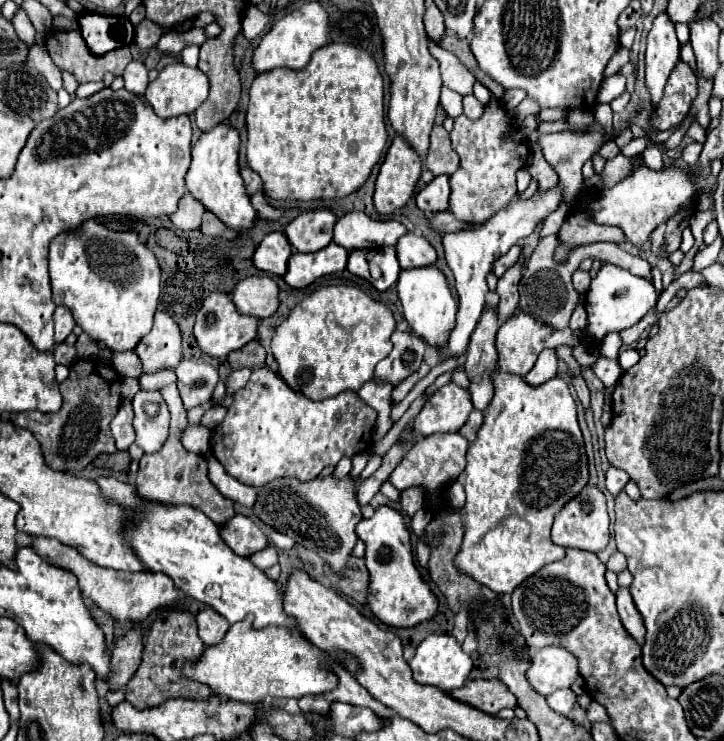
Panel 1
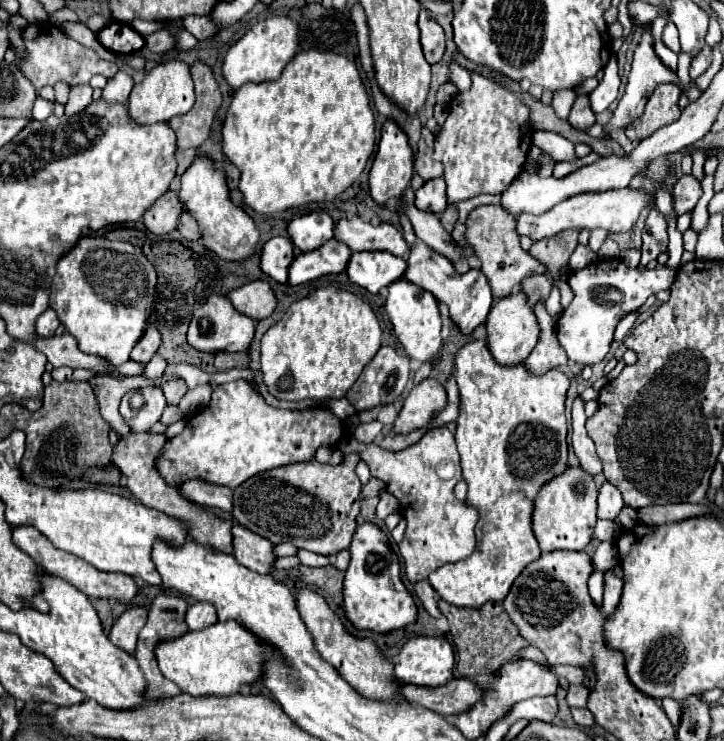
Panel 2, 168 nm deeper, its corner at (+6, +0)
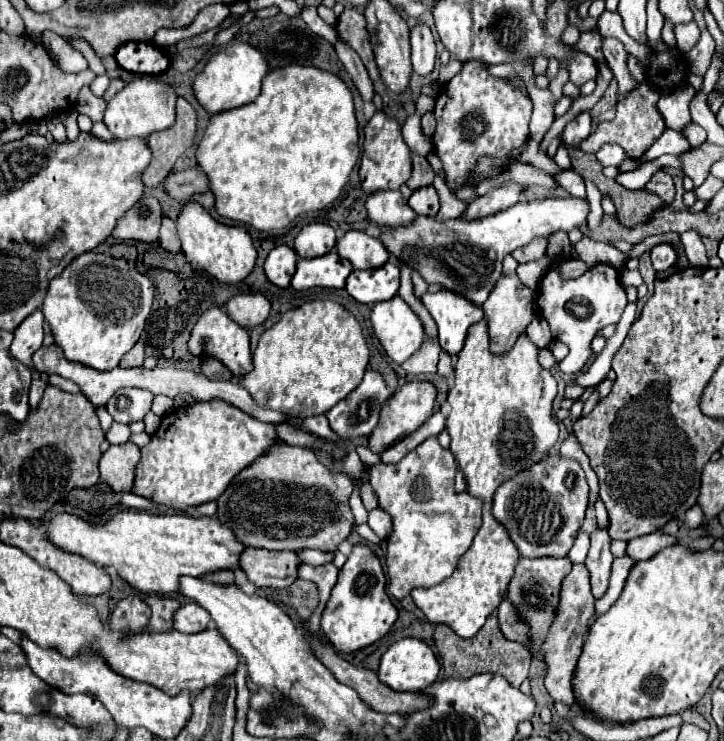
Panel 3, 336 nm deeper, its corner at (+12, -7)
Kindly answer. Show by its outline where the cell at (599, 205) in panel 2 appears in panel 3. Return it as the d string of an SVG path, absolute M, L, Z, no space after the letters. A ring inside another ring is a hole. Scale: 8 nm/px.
M532 200L518 202L508 210L500 210L488 218L468 220L456 218L438 222L436 218L414 216L408 226L380 228L380 242L396 264L406 264L416 270L428 284L440 284L444 290L464 294L472 304L482 306L492 292L496 280L502 276L502 258L516 248L526 246L536 236L550 236L552 232L570 232L578 228L588 216L588 200Z

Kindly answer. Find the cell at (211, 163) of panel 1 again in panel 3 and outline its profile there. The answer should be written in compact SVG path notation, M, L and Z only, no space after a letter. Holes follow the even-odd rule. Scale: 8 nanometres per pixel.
M186 202L178 216L178 234L182 240L182 252L190 264L206 270L212 278L226 284L242 282L254 268L258 252L244 226L226 226L216 222L200 204Z

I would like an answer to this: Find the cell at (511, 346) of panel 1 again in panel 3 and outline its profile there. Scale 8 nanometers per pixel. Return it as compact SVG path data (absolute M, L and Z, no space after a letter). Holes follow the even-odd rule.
M516 274L502 276L488 300L484 302L484 312L488 316L488 328L490 328L490 346L494 354L502 354L512 348L516 338L526 330L526 326L536 318L536 302L534 302L534 290L524 286Z

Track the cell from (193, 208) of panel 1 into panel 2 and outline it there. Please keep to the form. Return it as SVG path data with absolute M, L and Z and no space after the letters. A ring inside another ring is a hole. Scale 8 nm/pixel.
M176 191L164 193L142 217L142 223L154 235L166 235L178 227L178 215L184 213L184 207Z

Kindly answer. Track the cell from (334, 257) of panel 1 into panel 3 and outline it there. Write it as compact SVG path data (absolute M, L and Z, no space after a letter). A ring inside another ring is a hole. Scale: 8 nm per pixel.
M334 250L320 258L300 258L296 266L296 274L292 276L294 290L308 288L344 288L348 274L352 272L352 264L340 258Z

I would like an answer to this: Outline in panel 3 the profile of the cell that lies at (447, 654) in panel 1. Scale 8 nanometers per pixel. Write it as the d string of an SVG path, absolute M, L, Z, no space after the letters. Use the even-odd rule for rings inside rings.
M416 638L394 642L380 658L378 678L396 692L416 692L436 682L440 664L432 648Z

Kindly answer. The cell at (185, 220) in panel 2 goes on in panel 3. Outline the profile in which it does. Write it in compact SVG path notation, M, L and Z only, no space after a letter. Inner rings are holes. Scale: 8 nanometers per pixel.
M164 218L160 228L160 246L168 252L180 252L180 238L176 232L176 222L170 218Z

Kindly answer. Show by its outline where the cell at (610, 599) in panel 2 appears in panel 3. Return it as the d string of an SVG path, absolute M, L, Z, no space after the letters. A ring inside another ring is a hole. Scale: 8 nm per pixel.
M596 530L590 534L590 552L586 558L586 566L592 574L592 594L594 598L602 598L608 590L610 566L614 556L610 554L610 536L608 530Z

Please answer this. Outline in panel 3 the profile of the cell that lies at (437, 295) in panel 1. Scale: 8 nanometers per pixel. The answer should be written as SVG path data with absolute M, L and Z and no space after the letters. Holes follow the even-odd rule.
M400 296L378 302L370 314L370 322L382 348L396 364L408 360L424 342L420 318Z

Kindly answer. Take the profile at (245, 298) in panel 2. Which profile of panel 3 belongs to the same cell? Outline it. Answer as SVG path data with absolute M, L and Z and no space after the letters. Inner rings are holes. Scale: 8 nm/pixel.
M238 294L228 300L226 312L244 328L262 324L270 314L270 302L262 294Z

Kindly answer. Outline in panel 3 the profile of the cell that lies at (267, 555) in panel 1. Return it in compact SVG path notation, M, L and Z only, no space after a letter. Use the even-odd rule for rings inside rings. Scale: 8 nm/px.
M300 550L300 560L304 564L312 564L312 566L320 566L326 562L334 560L336 552L322 552L322 550Z

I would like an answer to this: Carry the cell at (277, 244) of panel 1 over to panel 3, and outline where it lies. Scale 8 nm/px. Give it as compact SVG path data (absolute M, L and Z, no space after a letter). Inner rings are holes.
M278 246L274 248L264 264L266 276L272 284L276 284L278 288L288 288L290 286L290 278L296 270L296 262L298 262L298 254L290 248L290 246Z

